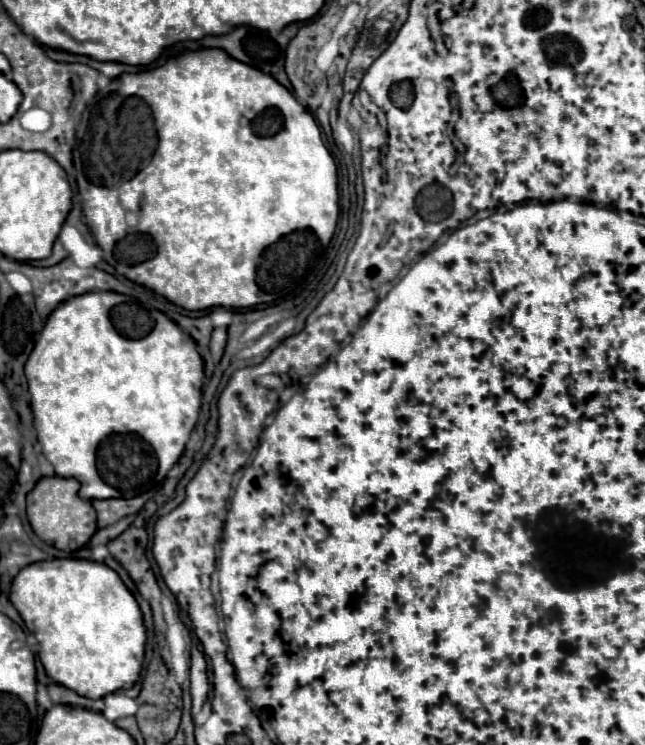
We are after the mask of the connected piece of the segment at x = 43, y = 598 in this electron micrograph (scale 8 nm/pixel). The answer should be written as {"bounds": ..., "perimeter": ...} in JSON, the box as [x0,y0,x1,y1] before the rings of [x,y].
{"bounds":[11,559,147,699],"perimeter":[[[87,559],[27,565],[11,585],[11,603],[37,637],[47,675],[59,685],[83,697],[101,699],[119,689],[131,689],[139,679],[147,645],[143,613],[111,567]]]}

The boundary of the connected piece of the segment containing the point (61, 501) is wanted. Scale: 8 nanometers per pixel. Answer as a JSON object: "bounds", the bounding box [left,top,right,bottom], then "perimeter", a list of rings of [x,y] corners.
{"bounds":[27,477,97,553],"perimeter":[[[43,477],[37,481],[35,489],[27,495],[27,519],[35,535],[67,553],[73,553],[89,543],[97,531],[97,515],[91,501],[83,501],[77,495],[79,481],[63,477]]]}

